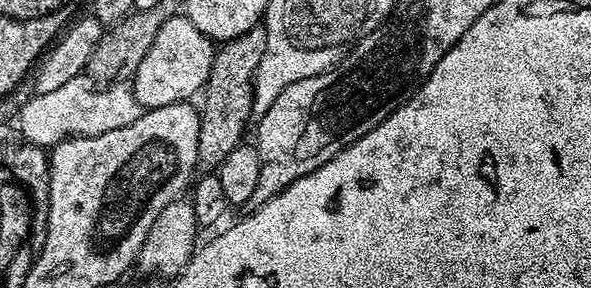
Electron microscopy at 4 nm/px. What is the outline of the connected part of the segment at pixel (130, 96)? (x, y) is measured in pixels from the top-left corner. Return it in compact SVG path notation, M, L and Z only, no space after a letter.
M69 80L58 88L42 90L39 96L31 95L21 105L22 113L18 112L16 116L23 139L41 146L53 146L72 136L99 136L108 130L123 128L139 116L140 105L129 87L114 86L109 90L99 90L89 83L82 83Z

